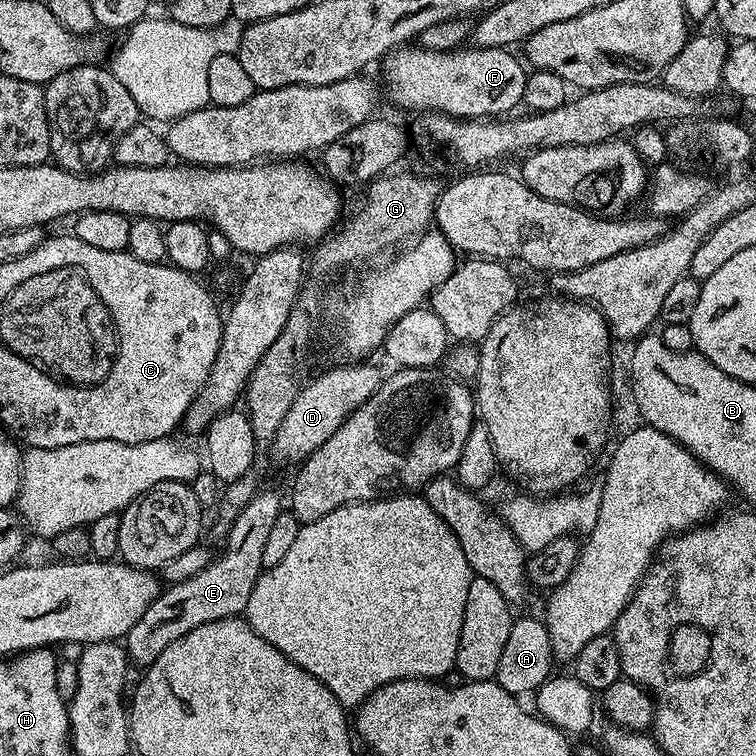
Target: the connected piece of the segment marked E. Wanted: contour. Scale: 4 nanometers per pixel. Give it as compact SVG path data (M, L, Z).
M261 490L256 497L230 522L232 528L228 532L228 541L224 544L224 553L217 555L194 578L186 578L186 582L167 585L159 598L150 602L150 610L130 626L126 637L128 659L140 670L147 670L150 665L174 642L178 642L190 630L198 626L206 626L206 622L218 622L231 616L240 616L246 602L250 602L250 594L258 582L262 566L262 549L266 546L274 518L282 511L280 496L276 492Z

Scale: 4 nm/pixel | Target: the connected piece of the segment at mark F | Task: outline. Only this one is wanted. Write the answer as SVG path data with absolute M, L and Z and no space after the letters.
M401 46L382 60L384 88L390 103L417 108L415 111L420 114L443 112L457 118L500 118L522 104L526 68L512 54L507 48L461 46L453 52L440 52L436 48Z

